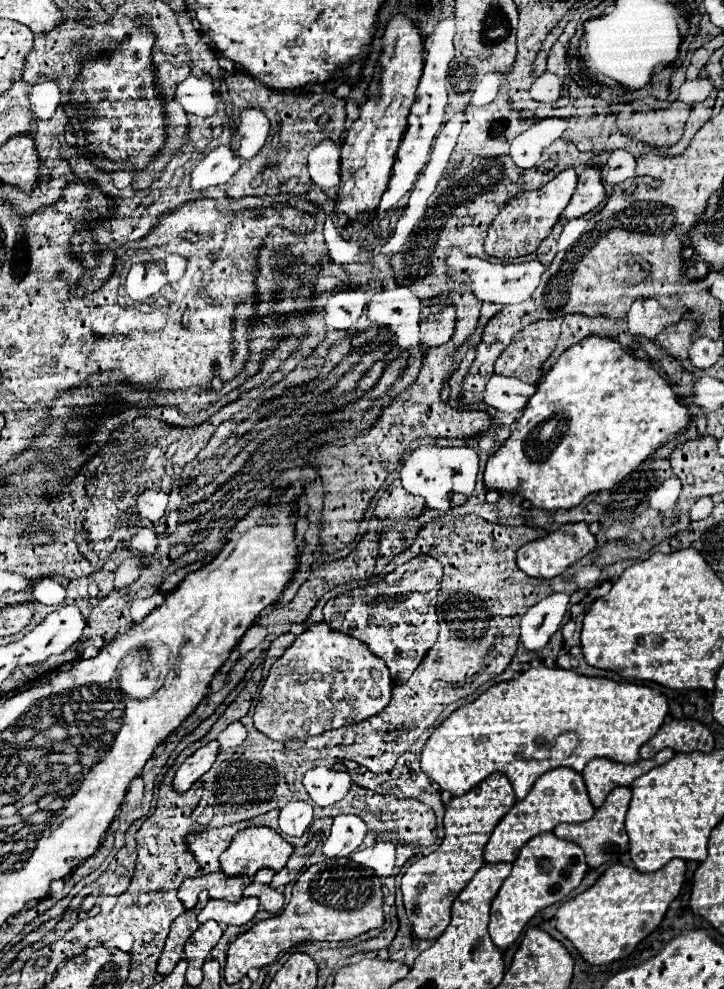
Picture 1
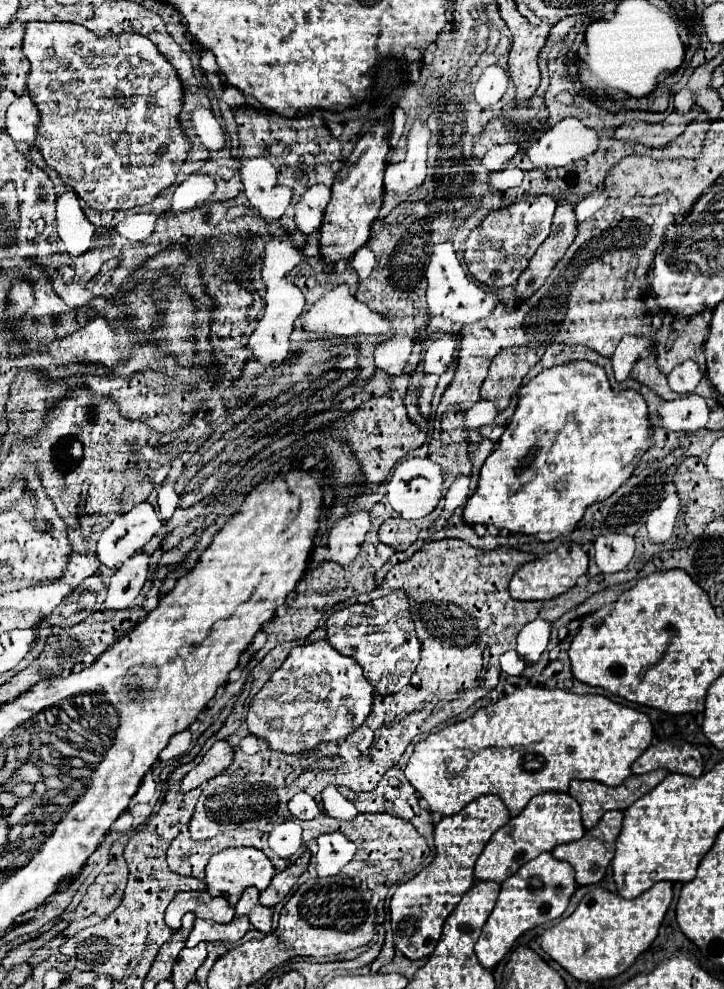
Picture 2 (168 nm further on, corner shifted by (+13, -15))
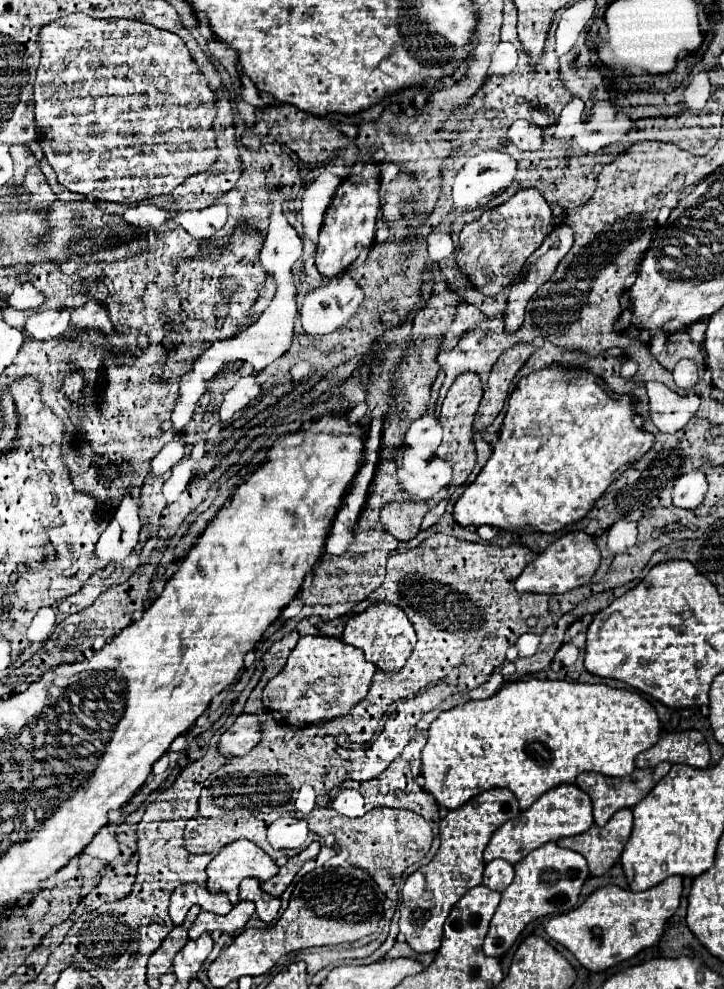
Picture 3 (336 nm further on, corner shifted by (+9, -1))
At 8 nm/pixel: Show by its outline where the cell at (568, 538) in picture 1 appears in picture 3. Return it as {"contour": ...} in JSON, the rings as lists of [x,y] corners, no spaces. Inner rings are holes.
{"contour":[[[571,531],[559,537],[555,543],[551,543],[541,555],[537,555],[533,563],[525,567],[525,571],[515,581],[515,589],[521,593],[525,591],[525,593],[547,593],[547,595],[567,593],[581,585],[589,585],[591,577],[599,569],[599,563],[601,563],[601,551],[595,545],[593,537],[589,537],[583,531]]]}

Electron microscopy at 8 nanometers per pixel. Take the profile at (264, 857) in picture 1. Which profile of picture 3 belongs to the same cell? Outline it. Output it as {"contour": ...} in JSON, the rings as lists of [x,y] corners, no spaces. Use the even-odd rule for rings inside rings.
{"contour":[[[233,841],[207,865],[207,889],[211,893],[227,893],[233,905],[239,903],[239,883],[245,877],[257,881],[271,879],[279,867],[257,845],[249,841]]]}

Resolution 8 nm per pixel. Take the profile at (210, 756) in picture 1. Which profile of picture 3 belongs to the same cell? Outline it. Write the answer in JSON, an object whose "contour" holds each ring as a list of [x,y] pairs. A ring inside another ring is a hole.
{"contour":[[[241,713],[233,727],[227,729],[223,735],[221,735],[221,741],[219,741],[219,749],[221,753],[225,755],[247,755],[255,745],[259,745],[261,741],[261,721],[257,715],[249,715],[249,713]]]}

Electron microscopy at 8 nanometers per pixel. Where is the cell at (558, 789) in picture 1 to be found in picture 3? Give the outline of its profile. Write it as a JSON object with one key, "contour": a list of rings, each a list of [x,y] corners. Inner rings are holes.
{"contour":[[[559,785],[557,789],[551,789],[549,793],[541,795],[527,811],[521,811],[521,817],[515,817],[501,825],[487,849],[485,849],[485,863],[493,859],[505,859],[511,865],[527,857],[533,849],[557,841],[561,837],[573,837],[579,833],[585,833],[593,825],[593,813],[591,813],[591,799],[577,787],[577,785]]]}

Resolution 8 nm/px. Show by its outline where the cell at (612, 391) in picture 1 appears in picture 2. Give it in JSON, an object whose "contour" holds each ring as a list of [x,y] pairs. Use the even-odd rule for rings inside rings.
{"contour":[[[571,361],[549,367],[519,389],[517,409],[497,449],[481,467],[477,489],[465,505],[463,519],[469,525],[495,525],[511,533],[535,535],[541,541],[569,535],[589,505],[605,501],[627,481],[637,459],[641,459],[651,445],[653,429],[647,403],[635,389],[615,391],[609,385],[605,369],[591,361]]]}

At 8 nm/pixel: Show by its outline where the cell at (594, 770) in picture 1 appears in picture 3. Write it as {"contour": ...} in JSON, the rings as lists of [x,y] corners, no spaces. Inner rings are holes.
{"contour":[[[661,763],[653,769],[635,769],[631,775],[627,777],[605,777],[605,775],[599,775],[599,773],[581,773],[577,777],[577,787],[583,789],[591,801],[593,801],[593,817],[595,817],[595,823],[599,827],[603,827],[619,809],[633,809],[667,773],[669,773],[671,765],[669,763]]]}

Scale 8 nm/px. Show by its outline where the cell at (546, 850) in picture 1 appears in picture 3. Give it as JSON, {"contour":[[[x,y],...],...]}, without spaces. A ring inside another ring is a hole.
{"contour":[[[545,843],[543,847],[531,851],[521,863],[515,863],[515,879],[501,893],[501,903],[491,919],[491,927],[483,943],[483,953],[499,959],[511,949],[525,925],[545,915],[571,911],[579,901],[579,893],[587,877],[589,869],[585,857],[571,849],[561,849],[555,843]]]}

